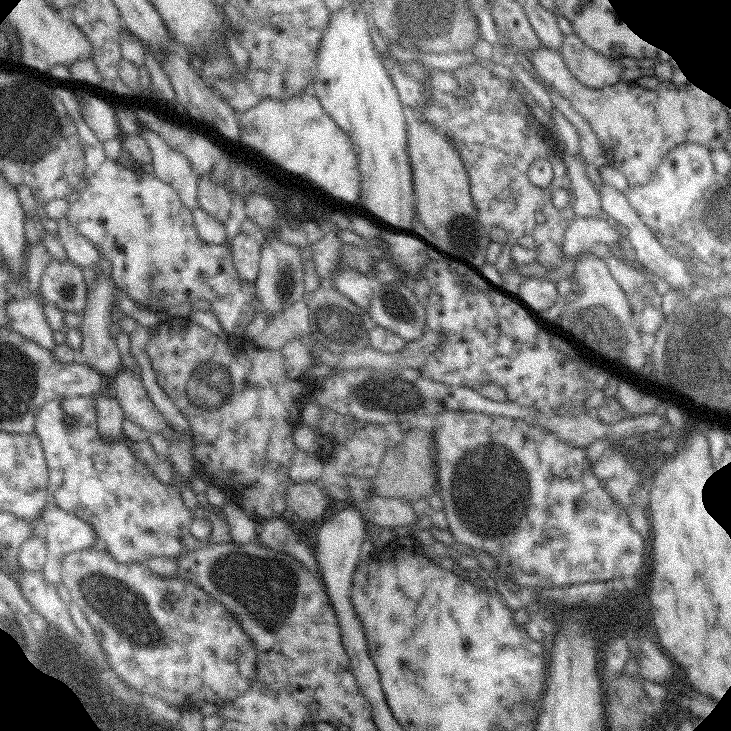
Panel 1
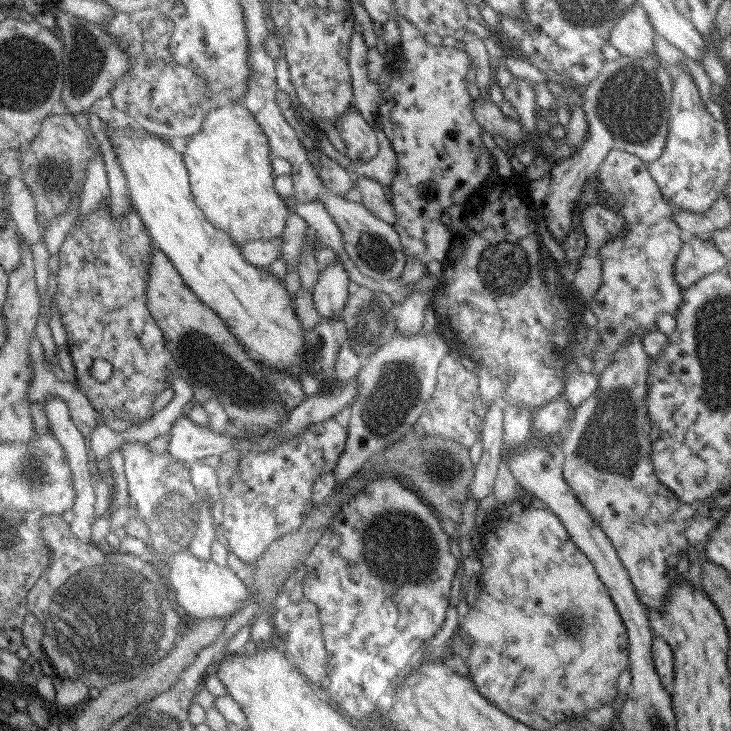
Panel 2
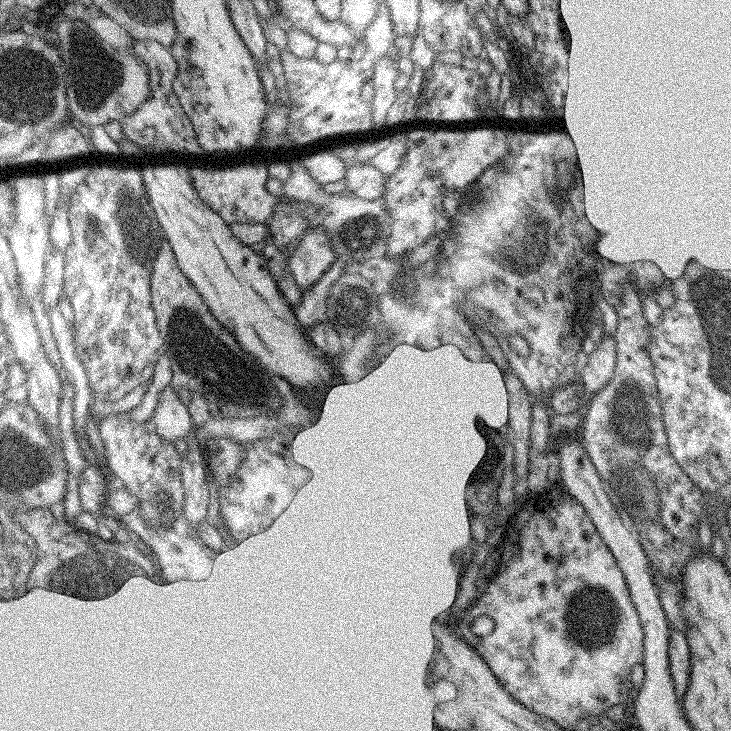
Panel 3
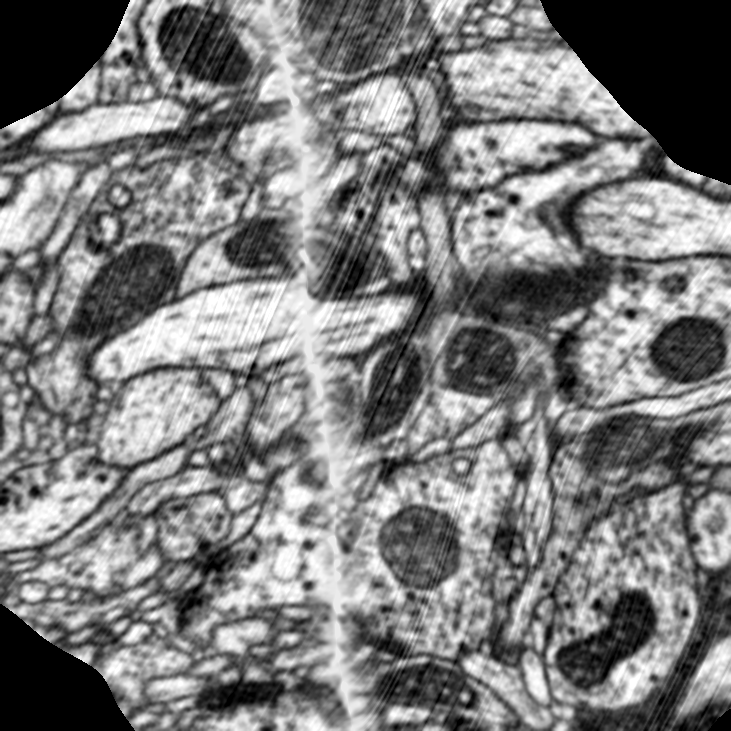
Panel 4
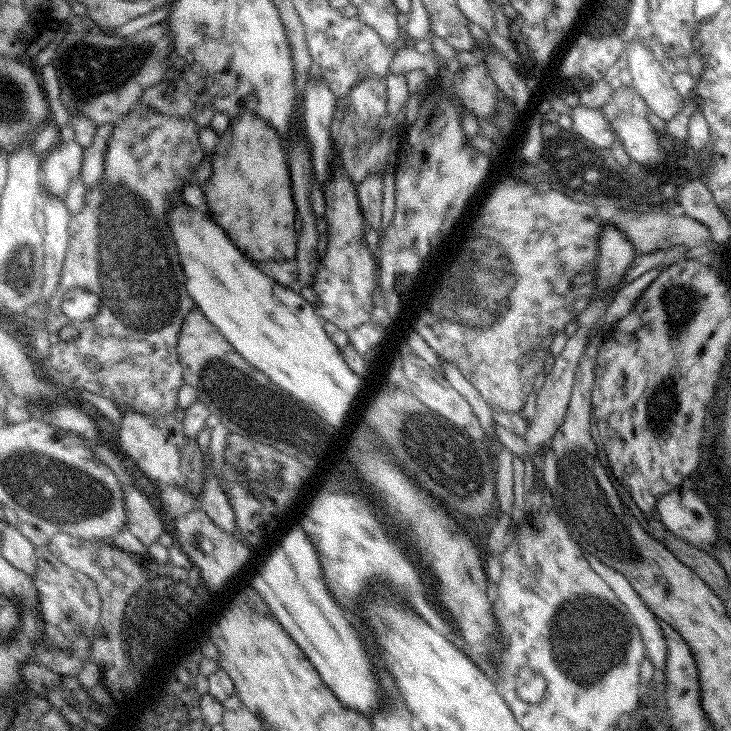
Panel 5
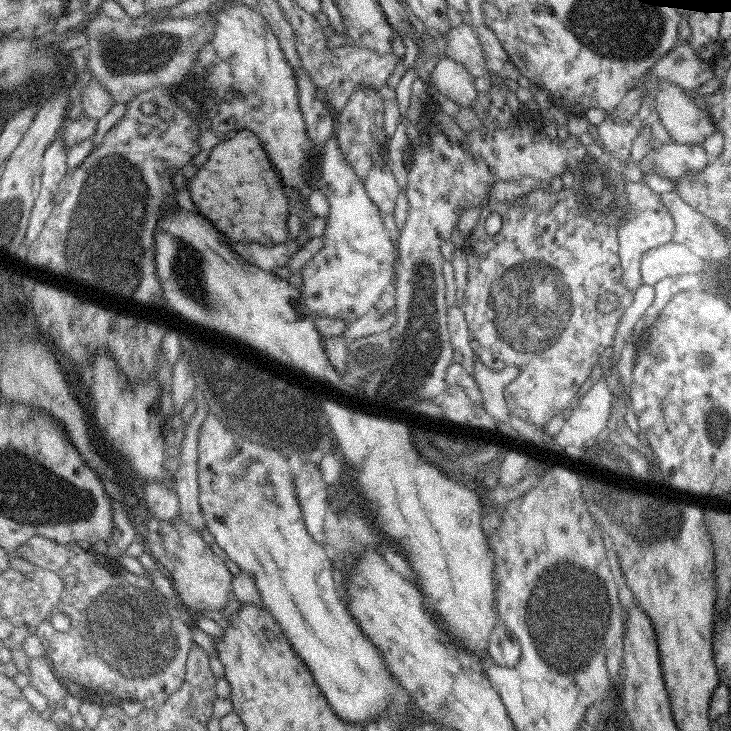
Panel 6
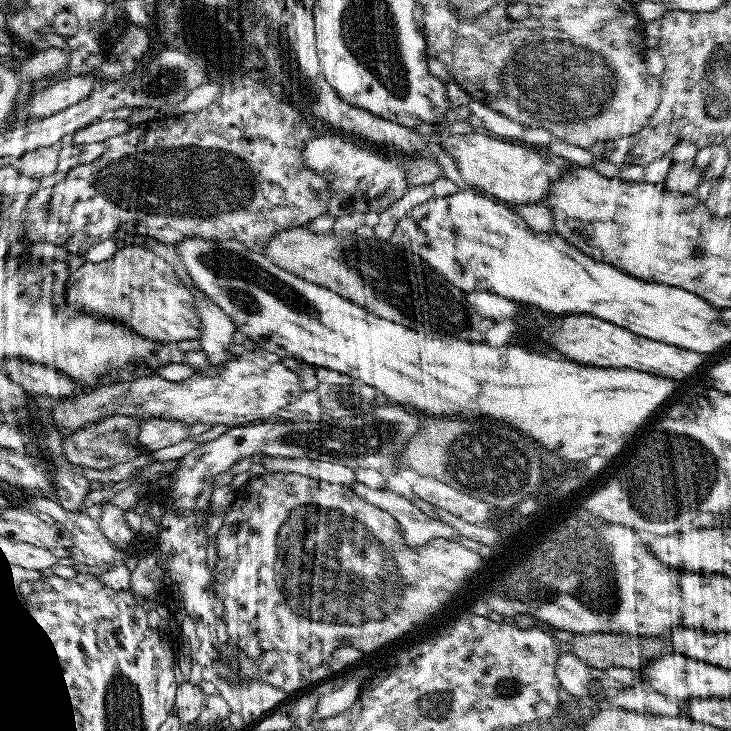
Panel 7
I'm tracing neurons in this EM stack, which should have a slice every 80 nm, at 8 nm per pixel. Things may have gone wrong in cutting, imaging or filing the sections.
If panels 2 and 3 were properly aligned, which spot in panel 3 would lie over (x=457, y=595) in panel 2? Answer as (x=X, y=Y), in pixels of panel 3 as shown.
(x=475, y=581)

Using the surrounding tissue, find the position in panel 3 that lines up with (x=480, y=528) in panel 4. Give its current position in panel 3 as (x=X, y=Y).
(x=562, y=308)

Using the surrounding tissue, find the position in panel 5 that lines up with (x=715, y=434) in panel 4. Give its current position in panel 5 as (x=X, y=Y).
(x=662, y=585)

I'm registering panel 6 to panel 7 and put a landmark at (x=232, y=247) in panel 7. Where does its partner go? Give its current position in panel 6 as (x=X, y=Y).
(x=170, y=280)

